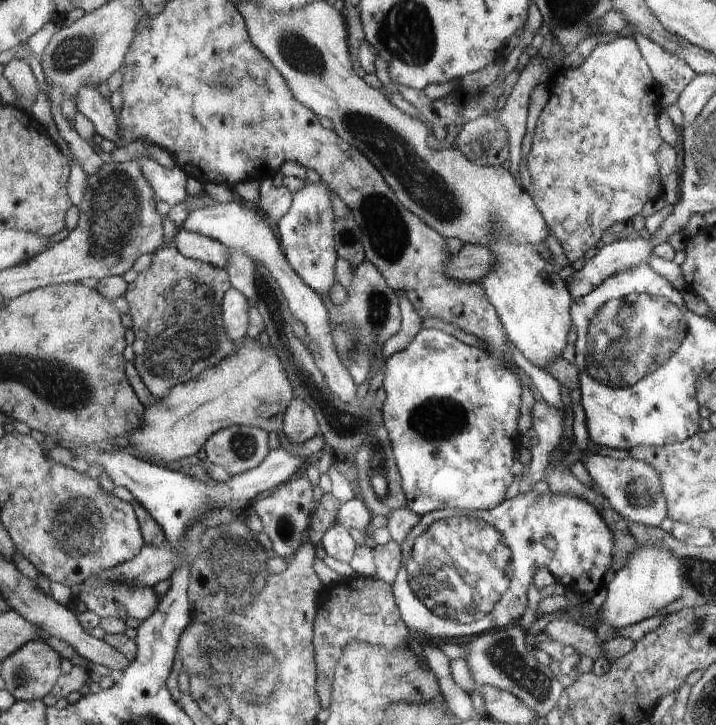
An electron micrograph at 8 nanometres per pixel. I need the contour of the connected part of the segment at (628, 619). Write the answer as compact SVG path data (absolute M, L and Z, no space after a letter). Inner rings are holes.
M640 547L631 554L628 563L615 572L614 578L610 583L605 585L606 600L599 612L599 620L602 623L611 626L615 630L626 628L627 626L636 624L640 620L652 617L664 606L678 600L683 592L682 588L682 574L680 572L680 562L672 551L661 547Z

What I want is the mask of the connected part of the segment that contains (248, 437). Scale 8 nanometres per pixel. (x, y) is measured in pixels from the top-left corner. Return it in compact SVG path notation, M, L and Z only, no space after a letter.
M233 425L214 434L205 445L207 460L221 466L230 477L257 469L268 457L268 432Z

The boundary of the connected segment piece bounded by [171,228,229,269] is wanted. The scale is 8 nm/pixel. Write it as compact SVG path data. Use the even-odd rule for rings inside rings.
M178 228L177 231L171 242L182 256L225 269L229 249L224 244L183 228Z

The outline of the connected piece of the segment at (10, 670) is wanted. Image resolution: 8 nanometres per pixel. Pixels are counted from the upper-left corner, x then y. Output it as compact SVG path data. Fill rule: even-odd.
M46 640L30 642L22 650L15 653L3 663L1 675L5 679L7 690L10 690L18 701L42 701L53 693L54 688L61 681L62 658Z

